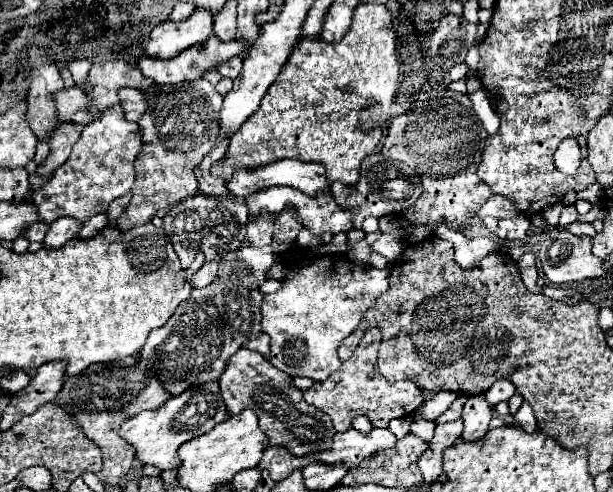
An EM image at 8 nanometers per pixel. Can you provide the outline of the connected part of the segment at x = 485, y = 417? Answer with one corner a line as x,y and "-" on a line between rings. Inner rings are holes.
469,396
465,408
463,408
463,440
471,442
471,440
481,440
487,430
489,430
489,420
493,416
493,410
489,408
489,404
485,402
483,396

